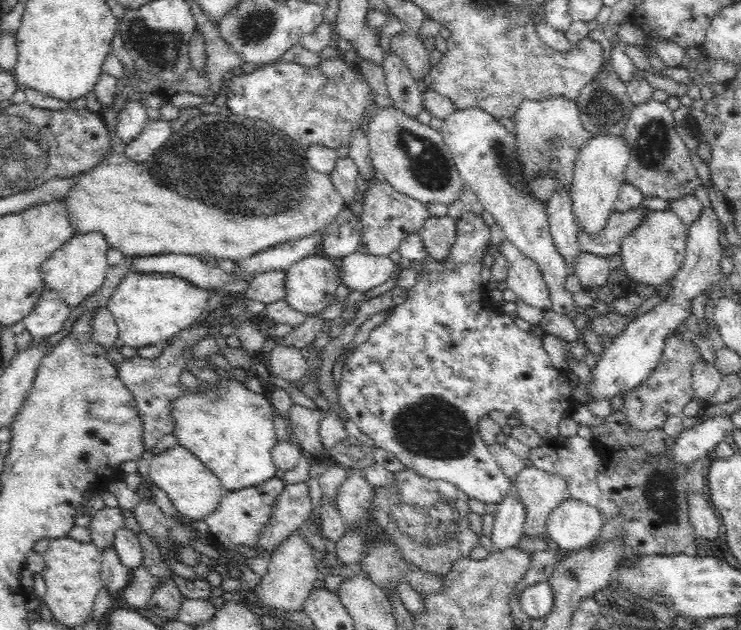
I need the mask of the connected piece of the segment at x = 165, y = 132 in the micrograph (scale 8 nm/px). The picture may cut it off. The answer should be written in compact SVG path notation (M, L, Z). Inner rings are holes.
M160 119L148 121L140 129L138 137L126 146L117 146L126 158L141 163L150 158L172 136L170 121Z

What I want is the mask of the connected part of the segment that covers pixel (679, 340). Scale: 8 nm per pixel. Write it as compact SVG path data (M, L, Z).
M677 333L667 338L662 352L659 364L648 373L646 380L636 388L628 389L622 396L621 412L624 423L636 431L662 430L666 420L681 415L693 399L691 370L698 360L703 360L700 348Z

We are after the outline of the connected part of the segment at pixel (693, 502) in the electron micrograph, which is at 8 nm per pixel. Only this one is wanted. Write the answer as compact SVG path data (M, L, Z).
M692 490L688 494L688 514L694 532L698 532L706 540L716 540L720 538L720 530L723 525L710 509L706 499L694 495Z

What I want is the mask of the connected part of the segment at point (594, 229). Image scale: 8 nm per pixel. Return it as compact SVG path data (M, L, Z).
M623 134L591 135L582 143L575 160L574 178L570 184L572 193L573 220L576 220L577 232L596 236L607 224L623 181L624 171L630 158L630 147L626 145Z

